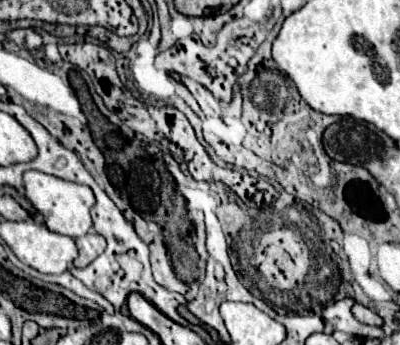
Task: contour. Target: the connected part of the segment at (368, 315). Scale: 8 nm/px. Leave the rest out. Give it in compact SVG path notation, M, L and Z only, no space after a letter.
M355 304L355 306L353 306L353 316L355 316L359 322L363 322L363 324L375 324L375 326L383 324L383 318L381 318L377 312L373 312L371 308L363 306L363 304Z

